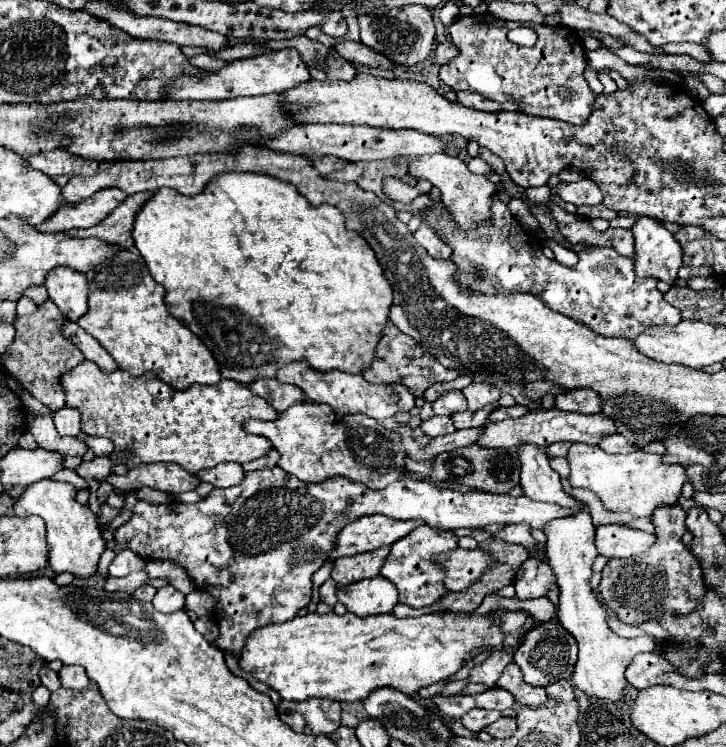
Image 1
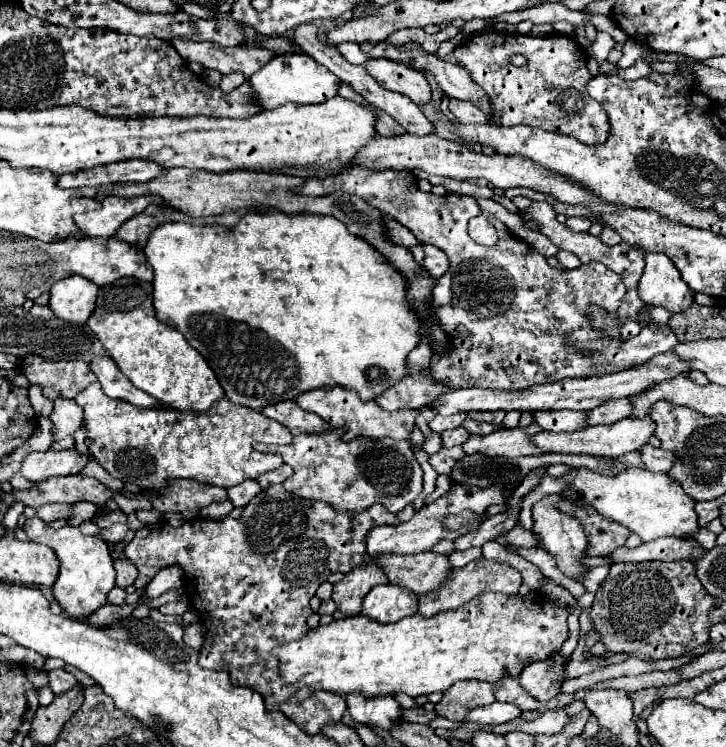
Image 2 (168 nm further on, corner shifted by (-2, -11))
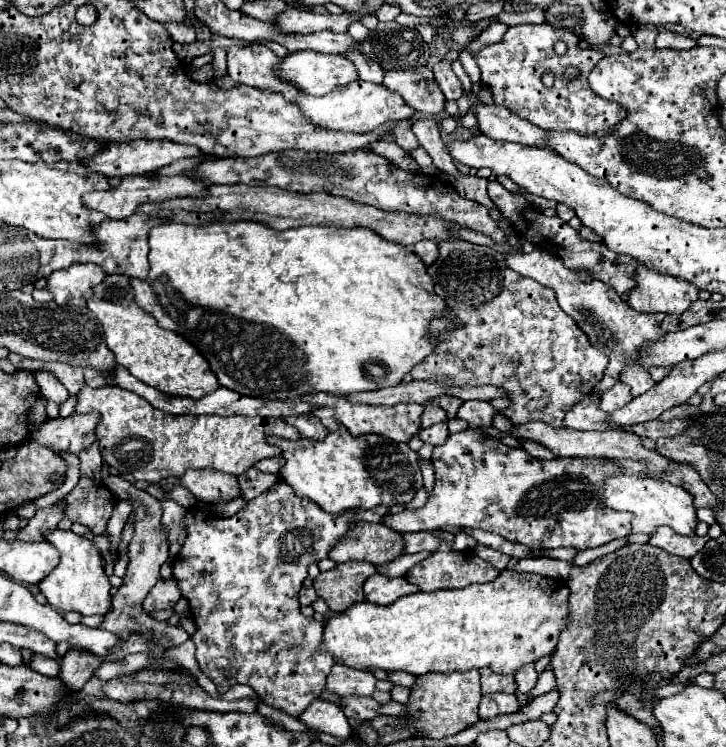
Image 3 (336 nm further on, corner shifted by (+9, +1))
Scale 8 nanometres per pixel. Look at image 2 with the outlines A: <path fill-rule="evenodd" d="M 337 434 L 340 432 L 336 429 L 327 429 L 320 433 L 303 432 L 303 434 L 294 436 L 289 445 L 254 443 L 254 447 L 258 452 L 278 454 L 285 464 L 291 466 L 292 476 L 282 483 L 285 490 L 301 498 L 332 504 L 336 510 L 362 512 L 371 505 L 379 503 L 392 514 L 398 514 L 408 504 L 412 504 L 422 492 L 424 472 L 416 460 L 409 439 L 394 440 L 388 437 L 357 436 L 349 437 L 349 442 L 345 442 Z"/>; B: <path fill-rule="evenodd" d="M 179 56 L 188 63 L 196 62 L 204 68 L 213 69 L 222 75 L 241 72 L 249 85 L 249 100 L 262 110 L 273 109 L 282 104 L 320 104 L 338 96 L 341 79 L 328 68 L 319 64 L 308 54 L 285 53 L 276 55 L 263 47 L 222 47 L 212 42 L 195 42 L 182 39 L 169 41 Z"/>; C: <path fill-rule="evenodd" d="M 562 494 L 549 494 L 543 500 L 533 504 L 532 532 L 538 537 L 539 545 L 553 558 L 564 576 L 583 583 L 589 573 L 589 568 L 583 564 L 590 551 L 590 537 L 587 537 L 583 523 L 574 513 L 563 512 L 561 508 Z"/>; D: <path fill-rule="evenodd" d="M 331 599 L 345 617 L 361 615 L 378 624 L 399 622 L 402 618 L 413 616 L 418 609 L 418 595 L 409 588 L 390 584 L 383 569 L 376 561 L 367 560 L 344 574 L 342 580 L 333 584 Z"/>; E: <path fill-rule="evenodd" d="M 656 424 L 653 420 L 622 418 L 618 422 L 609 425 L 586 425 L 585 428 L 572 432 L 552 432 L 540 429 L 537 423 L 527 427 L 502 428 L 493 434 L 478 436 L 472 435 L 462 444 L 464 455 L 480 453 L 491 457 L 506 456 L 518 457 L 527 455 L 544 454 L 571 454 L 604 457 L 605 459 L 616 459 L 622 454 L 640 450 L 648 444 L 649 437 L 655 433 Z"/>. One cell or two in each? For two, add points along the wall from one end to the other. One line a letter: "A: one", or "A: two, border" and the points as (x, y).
A: one
B: two, border (275, 54), (261, 67), (246, 79)
C: one
D: two, border (388, 583), (376, 585), (361, 600), (360, 614)
E: two, border (540, 431), (534, 432), (529, 438), (541, 451)

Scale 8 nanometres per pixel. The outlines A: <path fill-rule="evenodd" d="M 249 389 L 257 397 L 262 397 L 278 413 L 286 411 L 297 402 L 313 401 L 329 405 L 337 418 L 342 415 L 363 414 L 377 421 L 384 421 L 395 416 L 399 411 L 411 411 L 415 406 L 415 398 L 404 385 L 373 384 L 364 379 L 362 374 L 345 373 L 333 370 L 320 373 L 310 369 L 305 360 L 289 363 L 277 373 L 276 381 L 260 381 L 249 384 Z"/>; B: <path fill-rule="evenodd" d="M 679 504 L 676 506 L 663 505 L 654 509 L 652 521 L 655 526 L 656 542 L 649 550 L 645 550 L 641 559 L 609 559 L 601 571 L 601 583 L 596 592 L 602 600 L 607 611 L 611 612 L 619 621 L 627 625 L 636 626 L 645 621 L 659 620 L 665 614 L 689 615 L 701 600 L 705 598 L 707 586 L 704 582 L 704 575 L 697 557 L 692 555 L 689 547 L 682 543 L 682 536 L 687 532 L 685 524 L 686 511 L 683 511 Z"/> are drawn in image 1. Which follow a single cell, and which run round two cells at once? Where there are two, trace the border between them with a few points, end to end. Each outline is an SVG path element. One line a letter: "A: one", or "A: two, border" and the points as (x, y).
A: two, border (276, 381), (293, 384), (304, 394), (307, 400)
B: one

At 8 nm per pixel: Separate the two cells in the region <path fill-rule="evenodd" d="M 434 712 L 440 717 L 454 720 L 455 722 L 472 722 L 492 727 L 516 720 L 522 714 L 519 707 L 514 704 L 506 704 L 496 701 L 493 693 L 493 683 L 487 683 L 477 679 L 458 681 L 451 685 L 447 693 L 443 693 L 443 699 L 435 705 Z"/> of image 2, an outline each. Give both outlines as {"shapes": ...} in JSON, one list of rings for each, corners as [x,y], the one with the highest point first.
{"shapes":[[[[477,679],[458,681],[451,685],[447,693],[443,693],[443,699],[435,705],[434,712],[448,720],[464,722],[467,711],[495,701],[493,683]]],[[[498,701],[487,704],[486,706],[477,706],[467,711],[464,722],[472,722],[480,725],[492,727],[506,722],[516,720],[522,714],[519,707],[514,704],[506,704]]]]}

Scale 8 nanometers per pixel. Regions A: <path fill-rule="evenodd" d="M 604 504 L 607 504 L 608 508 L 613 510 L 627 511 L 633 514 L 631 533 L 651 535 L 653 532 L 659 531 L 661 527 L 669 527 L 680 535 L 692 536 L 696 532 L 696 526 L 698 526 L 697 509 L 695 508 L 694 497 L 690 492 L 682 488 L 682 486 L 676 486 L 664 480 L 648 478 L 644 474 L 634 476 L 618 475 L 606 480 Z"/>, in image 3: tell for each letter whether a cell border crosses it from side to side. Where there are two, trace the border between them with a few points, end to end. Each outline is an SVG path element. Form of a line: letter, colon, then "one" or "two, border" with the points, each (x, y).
A: one

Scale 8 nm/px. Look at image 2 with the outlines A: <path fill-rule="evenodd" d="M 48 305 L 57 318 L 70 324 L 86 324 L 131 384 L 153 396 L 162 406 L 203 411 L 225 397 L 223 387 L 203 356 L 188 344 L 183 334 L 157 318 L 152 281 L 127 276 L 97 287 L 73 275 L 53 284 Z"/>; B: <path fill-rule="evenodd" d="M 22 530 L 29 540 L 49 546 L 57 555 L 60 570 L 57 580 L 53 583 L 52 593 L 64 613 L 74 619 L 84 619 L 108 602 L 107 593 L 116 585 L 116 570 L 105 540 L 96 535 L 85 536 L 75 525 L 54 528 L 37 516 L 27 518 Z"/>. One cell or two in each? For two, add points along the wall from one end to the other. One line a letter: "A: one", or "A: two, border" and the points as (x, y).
A: two, border (99, 287), (93, 310), (86, 323)
B: one

